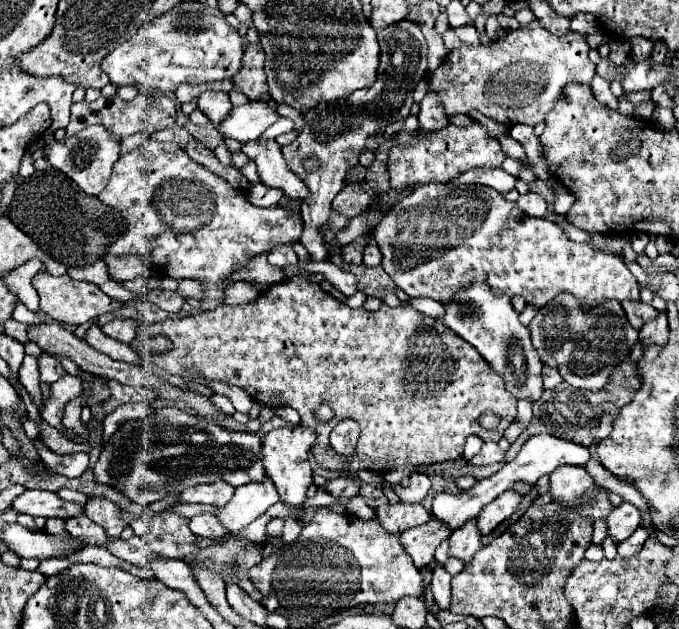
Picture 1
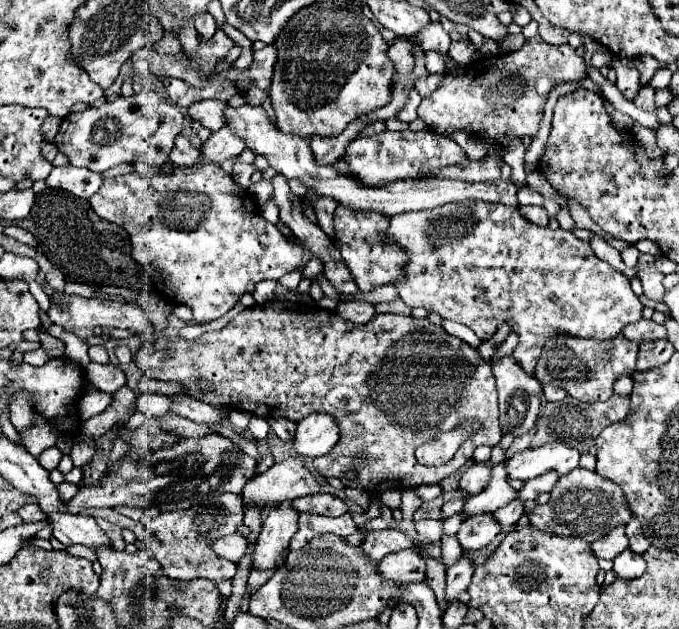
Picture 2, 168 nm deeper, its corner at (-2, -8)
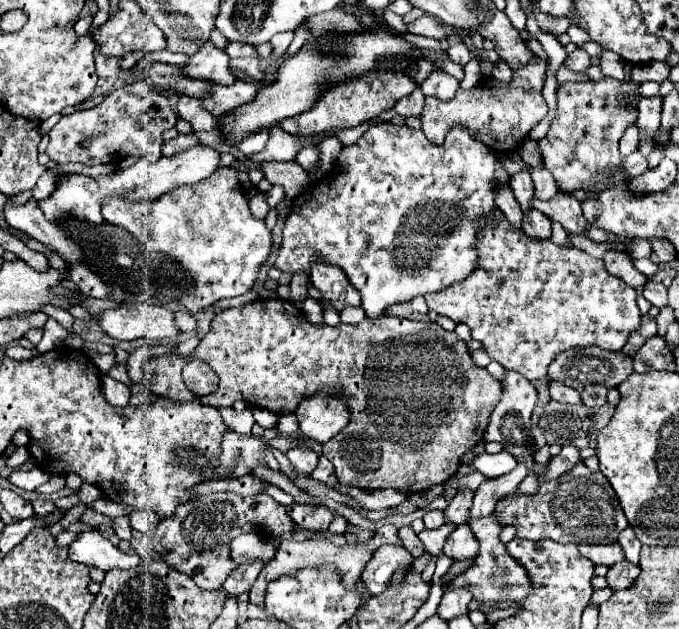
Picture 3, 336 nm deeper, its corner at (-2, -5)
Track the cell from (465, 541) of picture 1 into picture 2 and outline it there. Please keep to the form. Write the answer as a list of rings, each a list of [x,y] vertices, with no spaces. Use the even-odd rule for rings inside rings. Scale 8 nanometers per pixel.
[[[466,551],[462,553],[462,557],[452,567],[446,569],[446,601],[448,603],[458,599],[458,595],[462,591],[466,591],[472,575],[474,575],[474,569],[476,569],[476,565],[470,561]]]

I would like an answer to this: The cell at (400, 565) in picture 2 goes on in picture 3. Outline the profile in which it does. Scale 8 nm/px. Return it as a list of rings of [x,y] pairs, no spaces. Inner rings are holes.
[[[382,546],[372,554],[370,564],[366,564],[360,580],[368,596],[378,596],[388,588],[392,574],[400,566],[410,566],[412,554],[402,546]]]

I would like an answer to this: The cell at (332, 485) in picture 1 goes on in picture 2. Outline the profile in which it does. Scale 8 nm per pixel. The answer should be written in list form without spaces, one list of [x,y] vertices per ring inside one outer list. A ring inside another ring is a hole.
[[[316,493],[316,495],[300,497],[294,501],[294,507],[300,513],[308,511],[308,513],[320,513],[320,515],[332,515],[332,517],[344,515],[348,511],[348,505],[340,497],[334,497],[330,493]]]

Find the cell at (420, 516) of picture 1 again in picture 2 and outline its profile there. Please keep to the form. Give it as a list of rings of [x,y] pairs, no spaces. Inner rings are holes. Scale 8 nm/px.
[[[382,529],[382,531],[370,531],[360,547],[364,553],[370,555],[372,563],[380,563],[382,557],[392,551],[414,547],[414,541],[398,529]]]

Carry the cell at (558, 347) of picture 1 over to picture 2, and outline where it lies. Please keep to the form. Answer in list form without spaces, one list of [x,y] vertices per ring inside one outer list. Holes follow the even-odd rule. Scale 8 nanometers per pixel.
[[[552,335],[552,339],[548,339],[548,343],[542,349],[534,377],[542,385],[546,383],[556,385],[584,403],[604,401],[612,397],[614,381],[620,375],[626,373],[632,375],[636,371],[636,355],[638,355],[638,345],[624,339],[624,335],[618,335],[616,339],[608,341],[580,339],[572,335]]]

